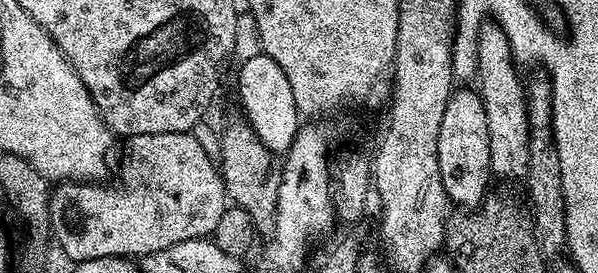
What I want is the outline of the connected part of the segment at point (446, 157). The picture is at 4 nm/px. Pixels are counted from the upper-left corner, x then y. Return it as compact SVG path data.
M455 91L451 95L448 106L444 110L444 119L440 121L440 146L438 147L440 158L440 178L444 182L446 199L451 205L459 204L459 209L473 210L486 199L492 173L490 170L490 151L488 150L488 118L484 114L482 97L477 91Z

